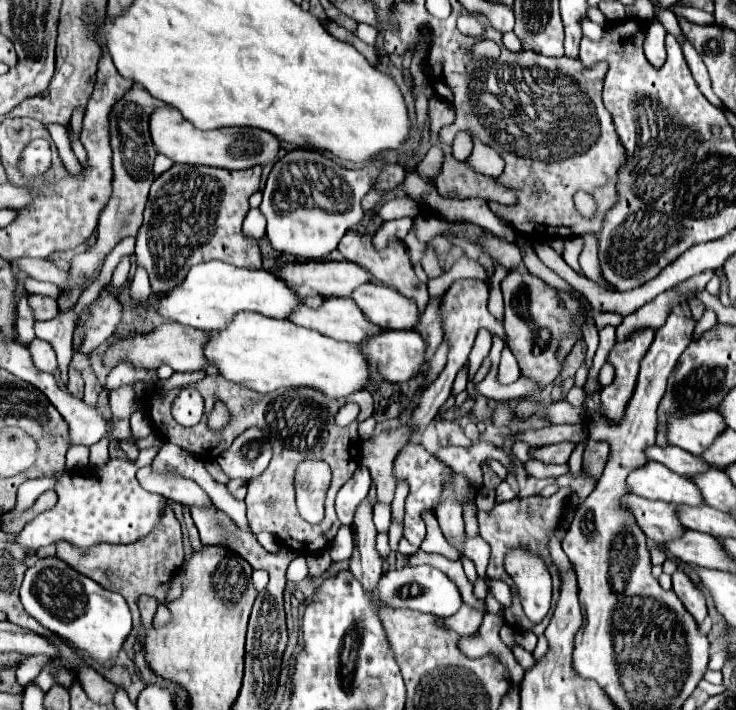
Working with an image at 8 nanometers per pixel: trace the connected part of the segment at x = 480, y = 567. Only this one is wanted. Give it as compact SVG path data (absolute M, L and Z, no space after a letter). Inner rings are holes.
M465 533L463 541L461 541L461 551L465 553L465 557L469 557L475 563L477 573L485 573L487 561L489 561L489 545L479 535L477 537L469 537Z

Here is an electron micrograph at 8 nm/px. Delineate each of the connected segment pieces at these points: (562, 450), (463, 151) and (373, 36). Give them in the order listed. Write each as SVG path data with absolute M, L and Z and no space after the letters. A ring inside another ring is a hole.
M555 443L555 445L545 445L545 447L537 447L531 449L531 457L543 463L567 463L569 455L573 451L575 443Z
M459 131L455 135L455 141L453 141L453 155L459 159L459 161L465 161L473 151L473 143L471 143L471 137L465 133L465 131Z
M359 23L359 29L357 29L357 37L361 41L367 41L371 43L375 49L377 49L377 35L379 35L379 29L375 29L373 25L365 25L365 23Z

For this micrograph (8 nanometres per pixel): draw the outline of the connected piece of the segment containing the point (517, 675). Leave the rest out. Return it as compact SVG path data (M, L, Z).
M485 613L483 623L481 623L477 635L461 639L461 641L459 641L459 649L461 649L467 657L471 657L471 659L485 657L485 655L495 655L495 657L507 667L513 685L519 685L525 671L523 671L521 665L515 661L511 649L505 647L505 643L499 639L499 629L501 629L501 625L503 625L503 617L497 617L495 613Z

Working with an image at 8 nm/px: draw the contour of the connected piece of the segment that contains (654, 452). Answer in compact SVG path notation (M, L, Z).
M655 445L655 447L649 447L645 453L651 461L663 463L671 471L675 471L675 473L687 477L687 479L697 477L701 473L707 473L709 469L717 469L717 465L711 465L705 459L701 459L697 455L691 455L691 453L687 453L679 447L673 447L673 445L669 445L669 447L657 447Z

